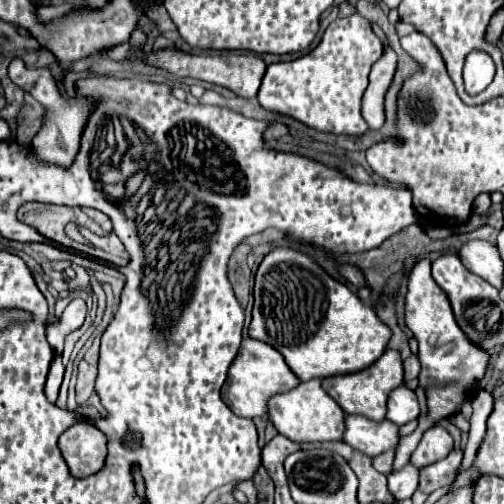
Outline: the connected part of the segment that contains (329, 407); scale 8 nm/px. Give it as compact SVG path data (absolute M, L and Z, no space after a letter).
M313 378L307 382L299 382L289 392L275 394L267 402L269 418L279 434L287 436L295 442L327 442L327 440L341 440L343 438L343 418L345 412L331 400L325 390L321 388L321 380Z

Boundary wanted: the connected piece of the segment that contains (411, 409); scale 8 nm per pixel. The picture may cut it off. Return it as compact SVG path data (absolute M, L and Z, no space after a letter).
M401 384L399 388L395 388L389 394L387 400L387 420L391 420L393 424L401 426L407 424L411 420L415 420L419 416L419 402L413 390L409 390L405 384Z

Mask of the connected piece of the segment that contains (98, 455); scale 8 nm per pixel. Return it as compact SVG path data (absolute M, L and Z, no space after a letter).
M79 422L59 438L61 454L75 478L99 472L105 464L107 438L89 422Z

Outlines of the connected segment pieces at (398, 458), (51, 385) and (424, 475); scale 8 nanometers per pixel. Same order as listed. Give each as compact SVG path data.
M419 260L409 274L405 294L405 326L413 332L413 336L419 342L419 354L417 354L421 362L419 384L427 388L427 414L425 416L421 414L417 418L419 424L413 434L399 440L393 464L395 470L399 470L403 464L409 462L409 456L417 448L425 428L459 412L461 402L467 398L465 386L483 378L489 360L489 354L477 346L471 346L471 342L467 342L467 336L459 330L451 314L451 304L447 302L447 296L443 294L443 290L439 290L439 286L435 286L429 260Z
M57 354L51 362L51 370L49 370L49 376L47 376L47 384L45 384L45 396L49 402L55 402L57 400L57 394L59 394L59 386L61 386L61 380L63 380L63 364L61 364L61 356Z
M451 450L447 458L425 466L419 470L419 490L423 494L431 494L443 486L449 486L459 474L463 462L463 450Z

